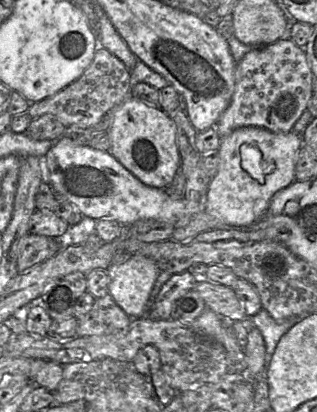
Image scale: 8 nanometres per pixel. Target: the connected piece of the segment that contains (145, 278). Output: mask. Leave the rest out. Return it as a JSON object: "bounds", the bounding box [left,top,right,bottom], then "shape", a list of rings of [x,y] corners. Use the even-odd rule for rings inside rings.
{"bounds":[107,255,160,319],"shape":[[[133,255],[122,264],[111,264],[107,269],[109,294],[132,319],[145,317],[160,272],[153,260],[140,255]]]}

